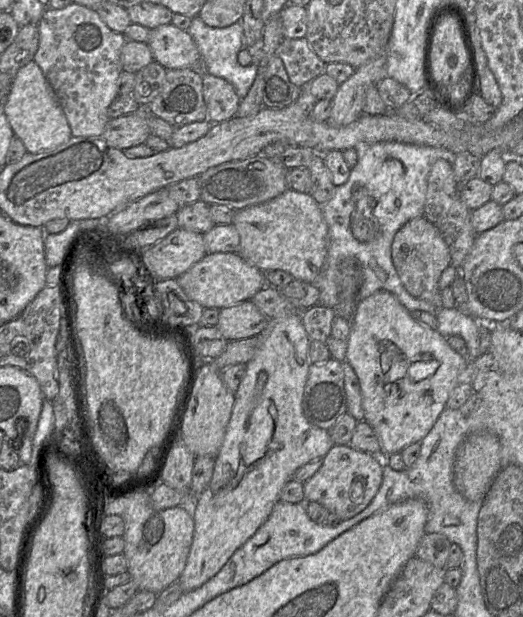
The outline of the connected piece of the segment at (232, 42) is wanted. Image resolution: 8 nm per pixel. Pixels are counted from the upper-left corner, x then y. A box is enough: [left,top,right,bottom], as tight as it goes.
[186,16,258,99]

